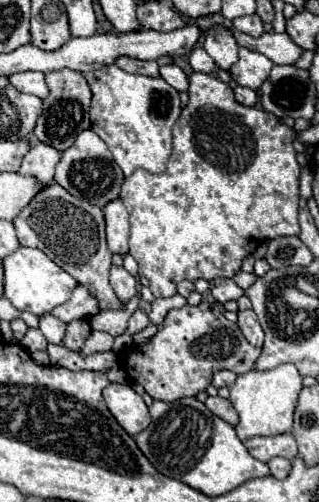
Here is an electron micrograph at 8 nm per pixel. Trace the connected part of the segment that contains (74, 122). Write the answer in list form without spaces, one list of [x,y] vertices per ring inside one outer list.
[[[69,68],[49,72],[45,76],[45,80],[49,86],[49,96],[43,100],[43,114],[39,116],[33,134],[35,134],[35,138],[39,138],[39,142],[55,146],[57,150],[63,152],[75,142],[75,138],[77,138],[77,134],[81,134],[81,130],[87,130],[91,126],[91,122],[89,122],[91,88],[81,72],[75,72]]]

